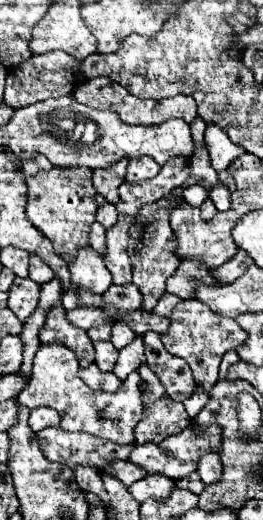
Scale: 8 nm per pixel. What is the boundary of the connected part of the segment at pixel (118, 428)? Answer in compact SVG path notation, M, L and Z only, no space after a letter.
M42 344L34 356L30 384L26 384L26 388L18 394L18 404L30 410L38 406L50 406L60 414L60 428L64 428L66 432L80 430L102 440L130 446L134 444L134 426L142 418L142 388L142 378L136 372L132 372L118 388L118 392L96 392L88 388L78 376L78 360L74 352L70 352L62 344Z

